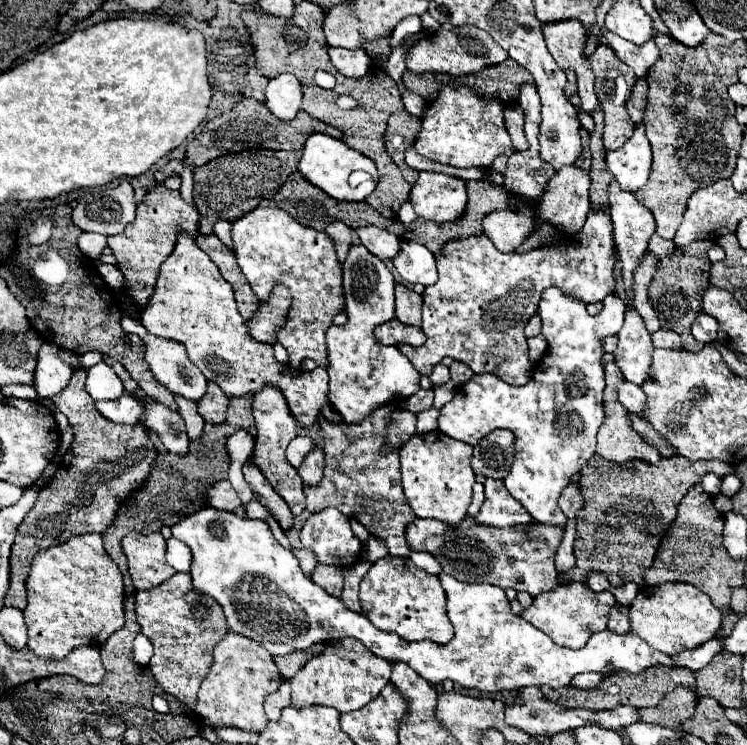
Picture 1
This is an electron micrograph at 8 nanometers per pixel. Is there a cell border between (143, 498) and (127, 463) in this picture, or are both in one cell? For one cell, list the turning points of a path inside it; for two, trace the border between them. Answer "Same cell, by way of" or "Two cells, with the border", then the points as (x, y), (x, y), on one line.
Two cells, with the border (112, 523), (120, 505), (127, 499), (127, 496), (134, 494), (139, 488), (142, 488), (146, 479), (150, 477), (152, 463), (157, 453)

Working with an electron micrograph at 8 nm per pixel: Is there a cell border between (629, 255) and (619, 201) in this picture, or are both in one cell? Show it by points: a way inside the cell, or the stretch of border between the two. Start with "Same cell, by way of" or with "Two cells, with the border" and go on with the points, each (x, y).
Same cell, by way of (621, 228)

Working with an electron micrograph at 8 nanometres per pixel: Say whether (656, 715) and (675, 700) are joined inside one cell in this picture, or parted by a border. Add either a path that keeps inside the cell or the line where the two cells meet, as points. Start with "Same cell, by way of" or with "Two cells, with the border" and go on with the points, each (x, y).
Same cell, by way of (666, 711)

